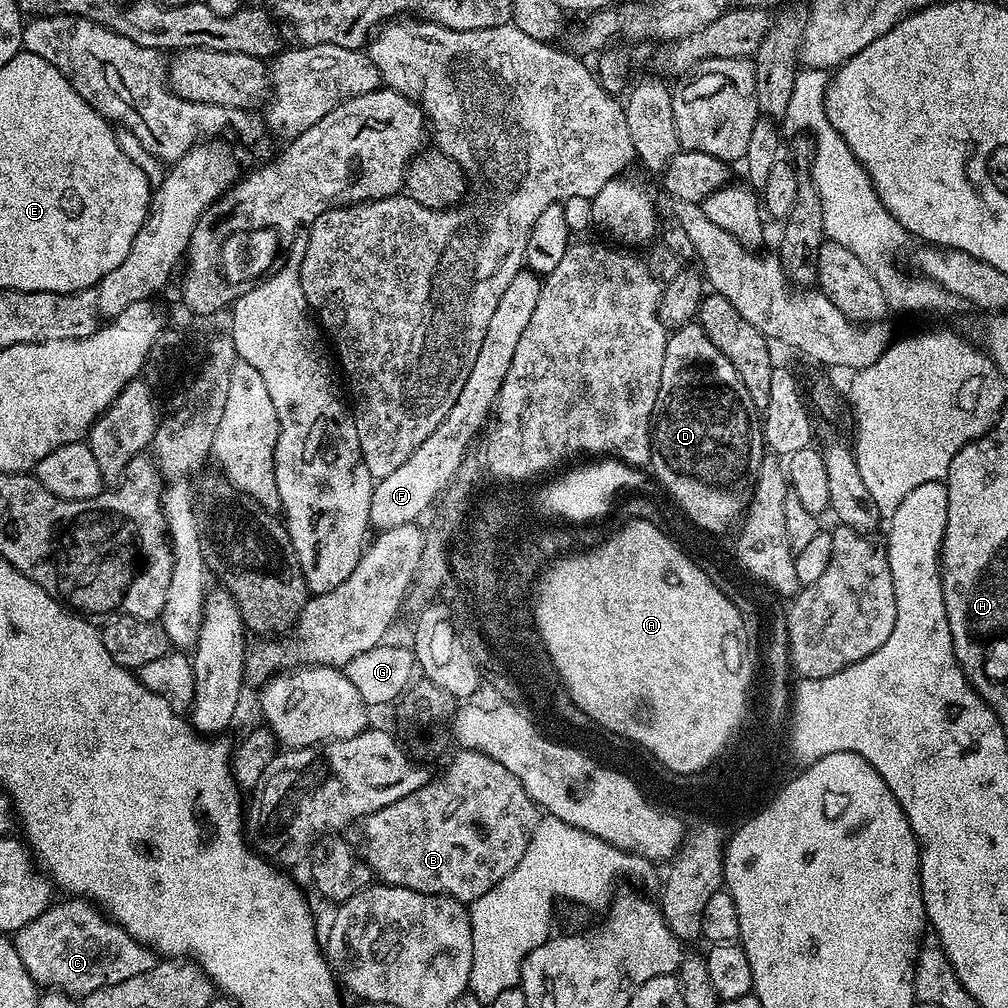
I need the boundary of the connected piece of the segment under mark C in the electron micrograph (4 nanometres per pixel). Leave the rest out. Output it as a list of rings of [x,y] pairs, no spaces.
[[[64,898],[61,904],[53,903],[45,912],[38,914],[38,918],[26,922],[26,926],[14,933],[14,943],[18,958],[22,958],[22,966],[26,966],[30,978],[36,981],[37,985],[64,992],[73,998],[83,998],[94,990],[102,990],[106,986],[126,982],[126,978],[146,974],[158,963],[151,948],[145,948],[97,905],[83,898]]]

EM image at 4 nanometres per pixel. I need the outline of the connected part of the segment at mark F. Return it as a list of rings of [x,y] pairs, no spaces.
[[[522,270],[514,274],[514,280],[506,286],[498,307],[494,309],[490,326],[486,326],[486,338],[482,338],[482,350],[478,350],[474,370],[470,370],[470,378],[466,378],[462,391],[458,393],[458,402],[450,406],[450,414],[438,422],[434,434],[430,434],[430,438],[410,454],[407,462],[394,470],[394,474],[386,474],[386,478],[375,481],[368,522],[377,533],[394,526],[417,523],[421,519],[419,516],[428,507],[431,509],[441,493],[455,481],[452,479],[468,452],[468,443],[479,434],[480,427],[482,432],[484,422],[487,418],[489,421],[493,413],[502,382],[510,370],[510,362],[514,362],[514,350],[518,350],[518,338],[522,338],[522,330],[526,330],[530,322],[529,301],[540,295],[541,287],[541,277],[532,271]]]

